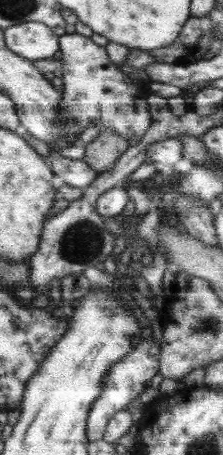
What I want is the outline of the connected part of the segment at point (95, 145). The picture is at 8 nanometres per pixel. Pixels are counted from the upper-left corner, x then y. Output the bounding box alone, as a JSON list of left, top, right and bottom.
[82,128,129,173]

